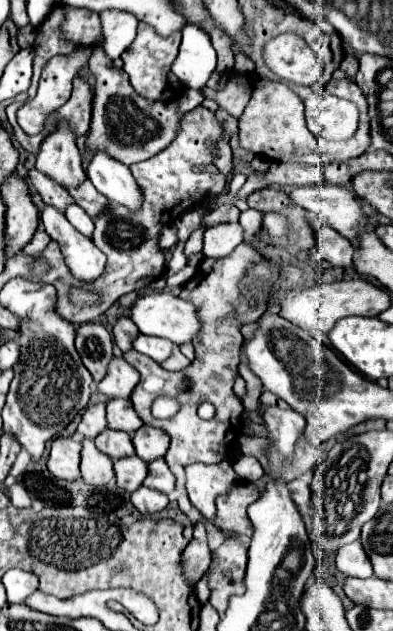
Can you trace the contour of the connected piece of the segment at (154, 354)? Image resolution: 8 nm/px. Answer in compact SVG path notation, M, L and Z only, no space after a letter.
M140 336L134 342L134 350L138 350L140 354L146 354L156 364L162 364L164 360L170 358L172 346L174 344L170 340L166 340L166 338L154 338L154 336Z

